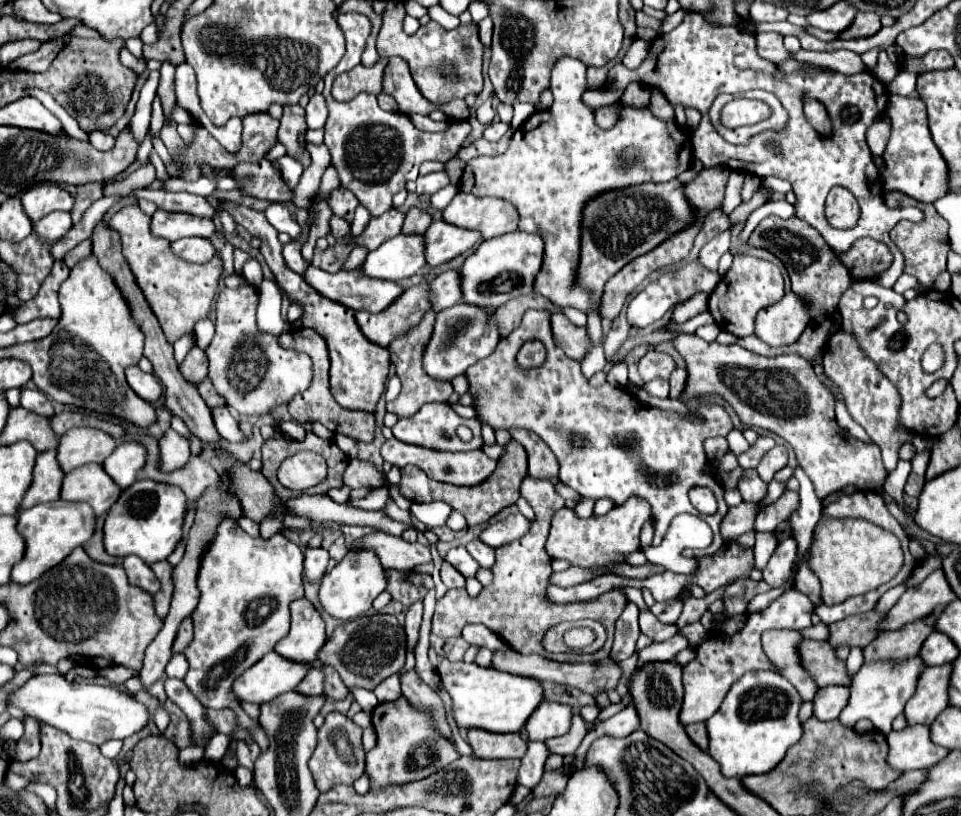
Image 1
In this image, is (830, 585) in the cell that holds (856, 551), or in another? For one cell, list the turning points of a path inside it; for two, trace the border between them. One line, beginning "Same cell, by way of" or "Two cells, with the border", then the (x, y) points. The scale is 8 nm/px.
Same cell, by way of (848, 564)

